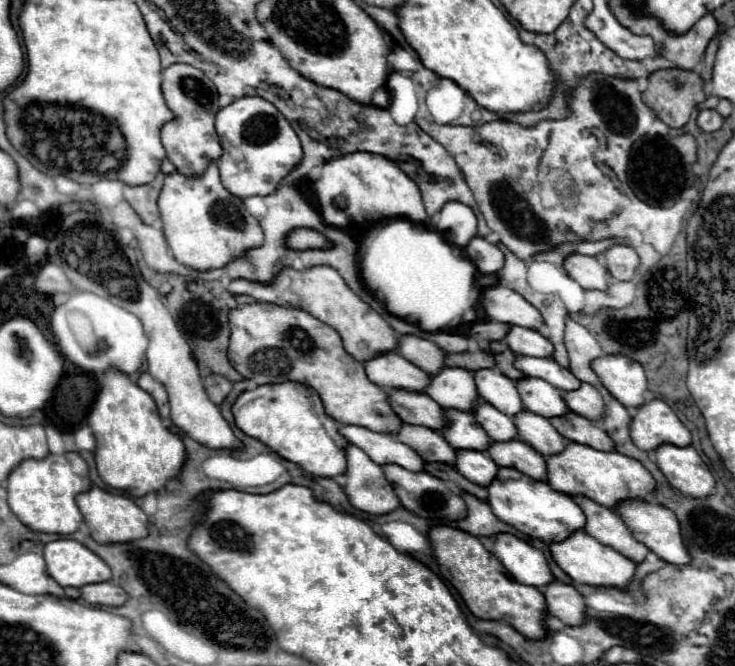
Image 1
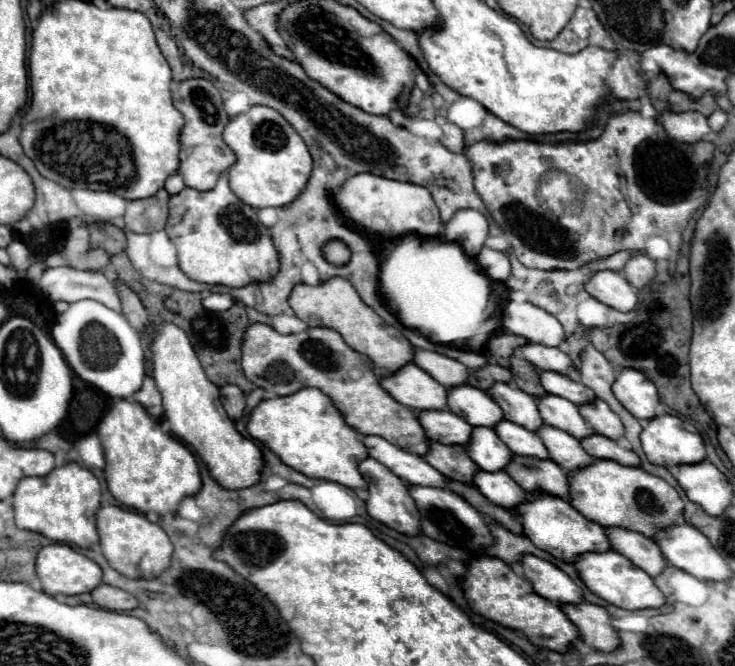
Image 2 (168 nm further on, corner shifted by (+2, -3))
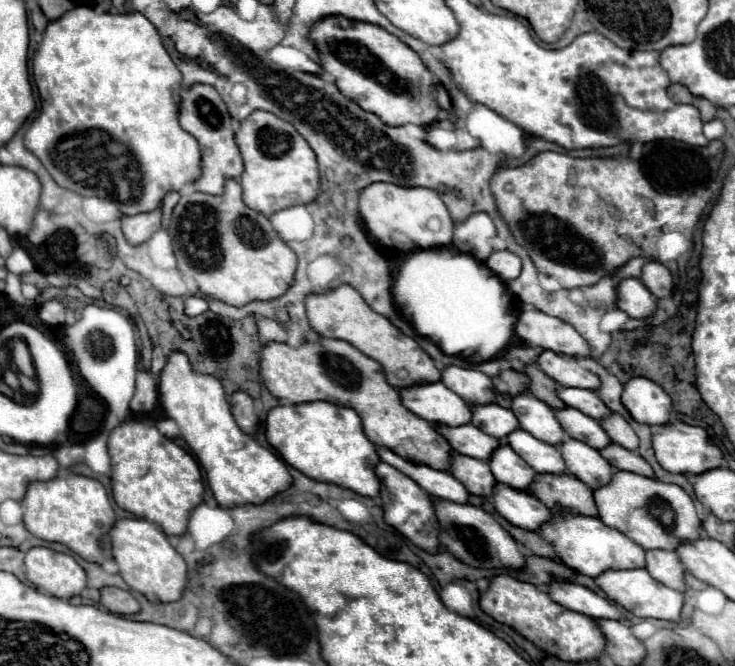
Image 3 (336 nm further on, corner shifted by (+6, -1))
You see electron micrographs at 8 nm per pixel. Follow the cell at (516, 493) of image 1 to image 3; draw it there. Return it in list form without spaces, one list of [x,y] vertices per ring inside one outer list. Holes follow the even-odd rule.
[[[556,513],[552,521],[548,521],[540,531],[538,531],[548,543],[554,545],[558,557],[568,565],[570,569],[588,575],[588,577],[598,577],[604,571],[610,569],[638,569],[646,567],[646,551],[636,545],[630,537],[620,533],[618,529],[606,527],[600,519],[596,517],[584,517],[584,515],[560,515]]]

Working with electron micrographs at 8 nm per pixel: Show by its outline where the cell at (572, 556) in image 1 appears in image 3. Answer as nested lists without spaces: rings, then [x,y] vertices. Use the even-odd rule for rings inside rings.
[[[624,569],[624,571],[604,571],[600,577],[596,577],[596,583],[604,589],[604,593],[622,605],[626,611],[634,613],[636,617],[652,617],[652,619],[664,619],[678,623],[680,613],[684,607],[684,595],[680,591],[668,589],[660,581],[656,581],[646,569]]]

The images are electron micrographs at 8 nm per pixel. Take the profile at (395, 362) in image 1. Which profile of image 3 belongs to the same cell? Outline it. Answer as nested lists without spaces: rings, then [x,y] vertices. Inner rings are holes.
[[[444,383],[412,385],[400,389],[400,397],[404,407],[428,423],[460,427],[472,421],[470,405],[462,401],[454,391],[450,391]]]

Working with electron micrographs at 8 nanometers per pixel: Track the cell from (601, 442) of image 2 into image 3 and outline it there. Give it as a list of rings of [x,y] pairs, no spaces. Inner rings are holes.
[[[616,443],[604,447],[600,451],[600,455],[616,469],[620,471],[630,471],[630,473],[638,473],[644,477],[654,477],[654,469],[648,465],[648,461],[644,461],[636,451],[628,451]]]

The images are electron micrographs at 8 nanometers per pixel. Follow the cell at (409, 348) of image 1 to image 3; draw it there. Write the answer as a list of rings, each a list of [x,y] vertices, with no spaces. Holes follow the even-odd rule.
[[[450,365],[442,371],[442,383],[456,395],[460,395],[468,405],[488,405],[494,403],[496,397],[492,379],[476,369]]]

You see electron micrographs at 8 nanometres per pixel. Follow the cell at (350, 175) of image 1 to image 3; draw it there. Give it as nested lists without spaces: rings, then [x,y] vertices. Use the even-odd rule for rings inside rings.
[[[372,183],[360,193],[360,215],[370,235],[378,239],[384,247],[394,247],[408,253],[452,245],[454,221],[440,195],[432,189],[404,189],[392,183]]]

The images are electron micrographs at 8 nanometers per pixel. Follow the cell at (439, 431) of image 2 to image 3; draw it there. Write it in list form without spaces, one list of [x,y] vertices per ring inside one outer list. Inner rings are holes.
[[[438,425],[436,429],[450,441],[454,451],[482,461],[488,461],[488,457],[492,457],[492,453],[504,443],[502,439],[488,437],[474,425],[462,425],[462,427]]]

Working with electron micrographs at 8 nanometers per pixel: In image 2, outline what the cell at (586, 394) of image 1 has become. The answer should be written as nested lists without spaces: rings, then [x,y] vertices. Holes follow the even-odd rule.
[[[596,399],[592,403],[584,403],[578,405],[580,415],[584,417],[584,421],[600,435],[610,437],[610,439],[618,439],[624,435],[624,425],[618,419],[616,413],[612,413],[612,409],[608,407],[608,403],[604,403],[602,399]]]

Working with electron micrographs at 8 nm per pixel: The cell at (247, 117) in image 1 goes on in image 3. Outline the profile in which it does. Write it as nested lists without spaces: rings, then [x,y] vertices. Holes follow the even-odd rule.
[[[254,111],[240,123],[236,143],[244,159],[244,173],[240,177],[244,187],[244,203],[250,209],[270,217],[280,209],[304,205],[316,199],[320,189],[316,153],[312,153],[312,147],[304,141],[304,137],[300,137],[300,133],[296,133],[288,121],[268,111]]]

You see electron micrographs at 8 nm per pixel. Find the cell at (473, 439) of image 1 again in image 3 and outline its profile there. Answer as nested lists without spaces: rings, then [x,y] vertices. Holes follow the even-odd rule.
[[[500,445],[496,453],[488,461],[494,477],[498,481],[504,481],[504,485],[516,485],[516,489],[524,489],[528,493],[528,481],[536,477],[536,471],[520,457],[516,455],[510,445]]]

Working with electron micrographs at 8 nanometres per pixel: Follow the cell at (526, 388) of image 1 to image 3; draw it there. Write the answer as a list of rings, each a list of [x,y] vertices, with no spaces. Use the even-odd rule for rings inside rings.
[[[564,407],[560,411],[556,411],[556,417],[560,421],[560,425],[564,427],[564,431],[578,439],[578,441],[584,441],[586,445],[594,447],[594,449],[604,449],[604,445],[610,445],[610,437],[608,433],[602,429],[600,421],[580,413],[578,409],[572,409],[572,407]]]

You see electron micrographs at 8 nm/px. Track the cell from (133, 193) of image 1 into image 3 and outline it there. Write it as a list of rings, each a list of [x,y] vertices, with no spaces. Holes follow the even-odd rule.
[[[160,207],[152,213],[122,217],[122,233],[124,233],[126,241],[130,245],[140,245],[140,243],[148,241],[148,237],[160,229],[160,217],[162,217]]]

